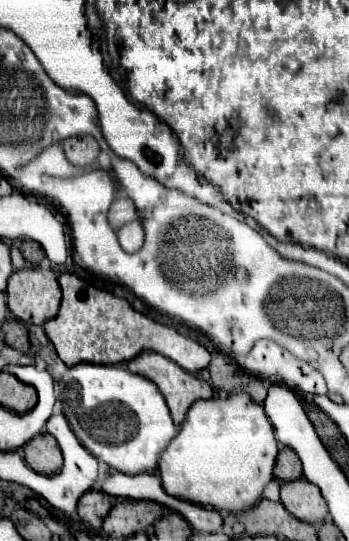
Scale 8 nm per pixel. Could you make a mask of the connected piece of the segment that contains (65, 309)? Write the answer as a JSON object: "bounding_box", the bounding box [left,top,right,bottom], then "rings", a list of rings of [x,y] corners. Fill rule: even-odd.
{"bounding_box":[44,274,210,372],"rings":[[[60,274],[58,282],[62,288],[60,312],[44,324],[44,330],[66,366],[76,366],[82,362],[122,364],[142,352],[158,352],[188,372],[200,372],[210,364],[210,352],[204,346],[178,334],[174,328],[158,324],[136,312],[126,300],[116,298],[106,290],[88,286],[74,274]]]}

